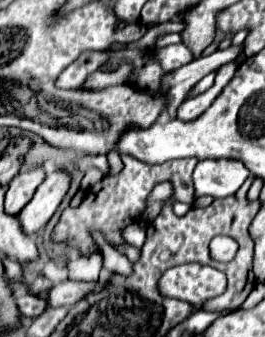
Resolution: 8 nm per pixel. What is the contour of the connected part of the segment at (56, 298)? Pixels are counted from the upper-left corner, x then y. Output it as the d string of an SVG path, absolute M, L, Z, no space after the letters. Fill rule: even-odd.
M61 282L61 284L55 284L51 290L49 290L49 298L47 298L47 304L51 308L59 308L59 306L71 306L75 304L79 298L83 298L83 294L87 294L87 290L99 290L99 286L103 286L103 282Z

